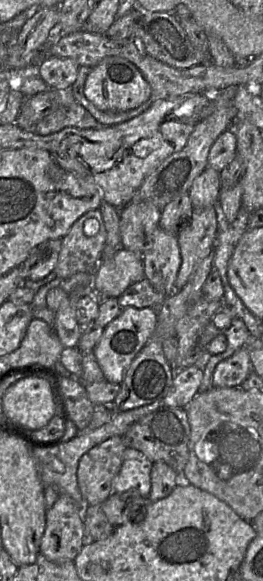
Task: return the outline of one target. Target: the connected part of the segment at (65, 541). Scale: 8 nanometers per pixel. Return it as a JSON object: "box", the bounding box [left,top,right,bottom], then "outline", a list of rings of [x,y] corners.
{"box":[40,494,84,562],"outline":[[[60,494],[53,506],[46,510],[46,526],[40,543],[40,552],[55,562],[73,561],[84,546],[82,508],[71,497]]]}

